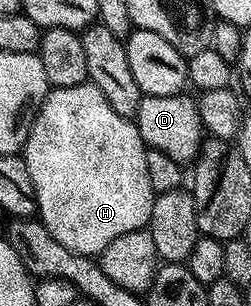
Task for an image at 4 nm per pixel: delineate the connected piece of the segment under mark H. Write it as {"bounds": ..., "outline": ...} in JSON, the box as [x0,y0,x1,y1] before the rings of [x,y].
{"bounds":[22,82,156,256],"outline":[[[91,82],[51,89],[28,130],[22,155],[34,185],[39,221],[54,240],[72,252],[96,256],[122,234],[145,229],[156,197],[147,173],[147,149],[135,121],[118,114]]]}

